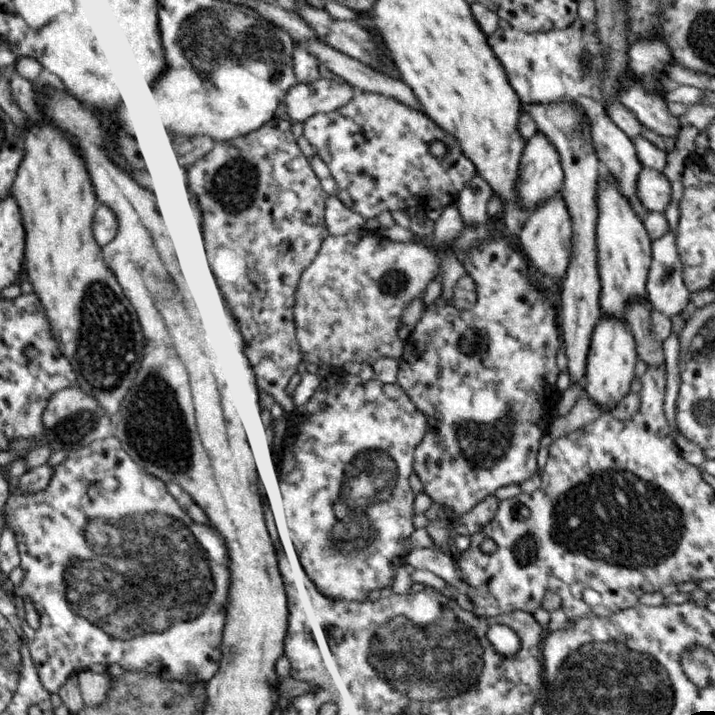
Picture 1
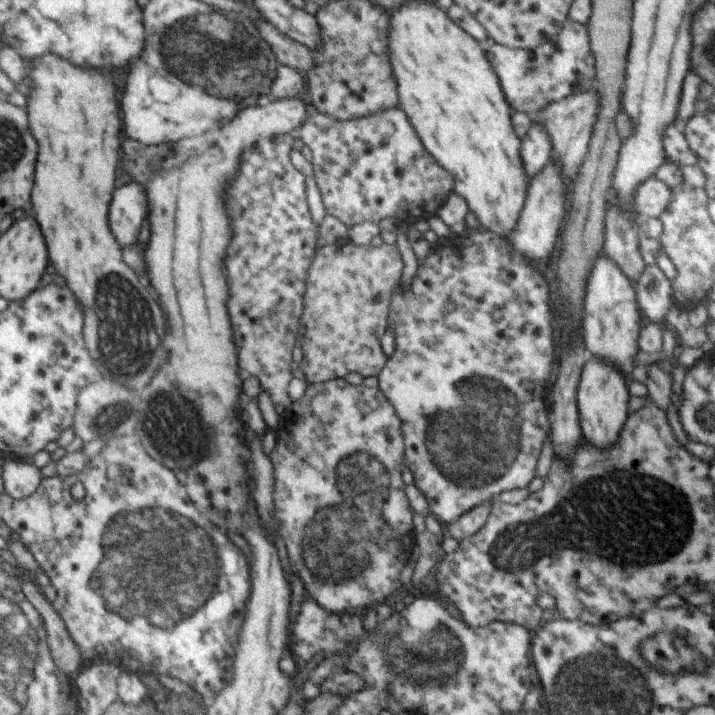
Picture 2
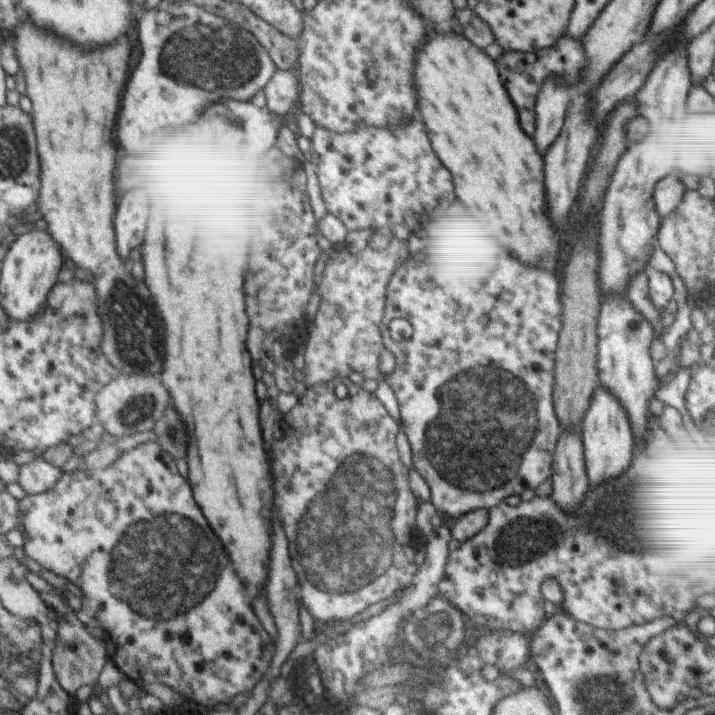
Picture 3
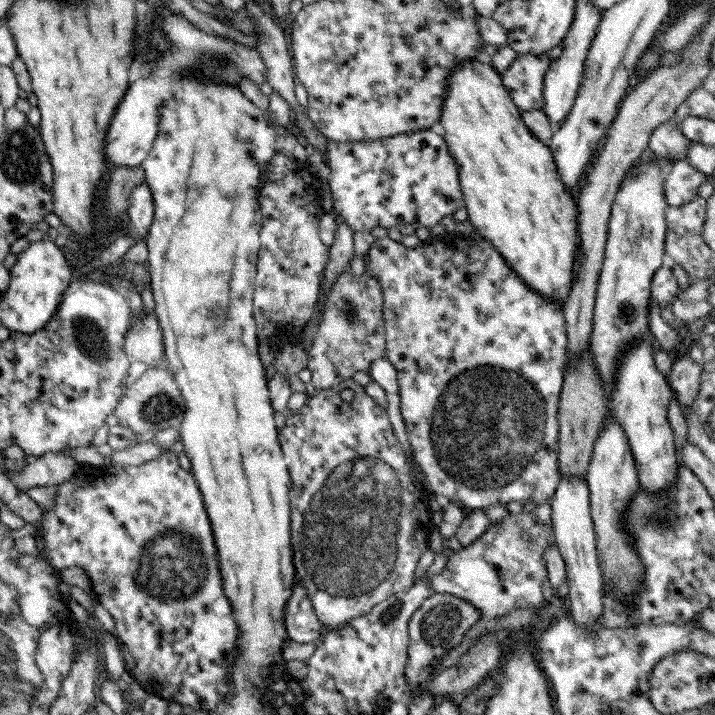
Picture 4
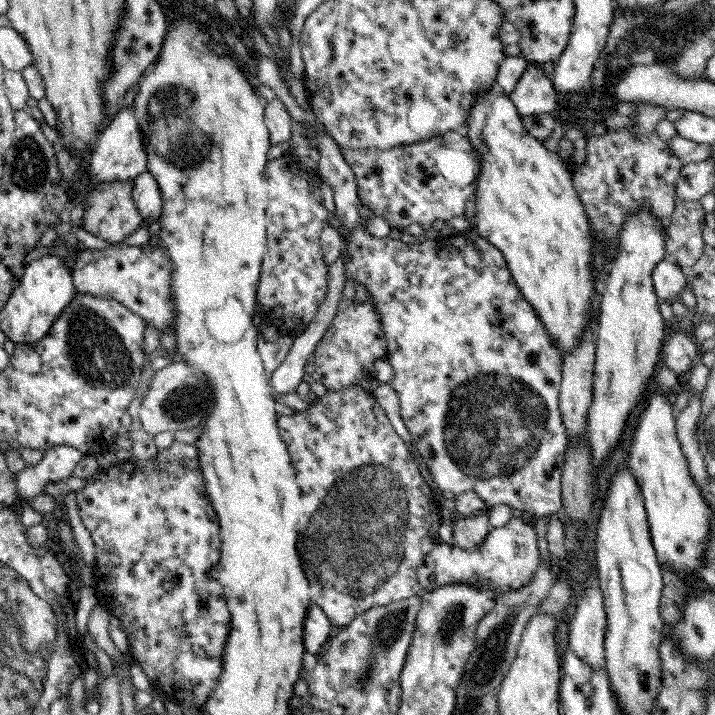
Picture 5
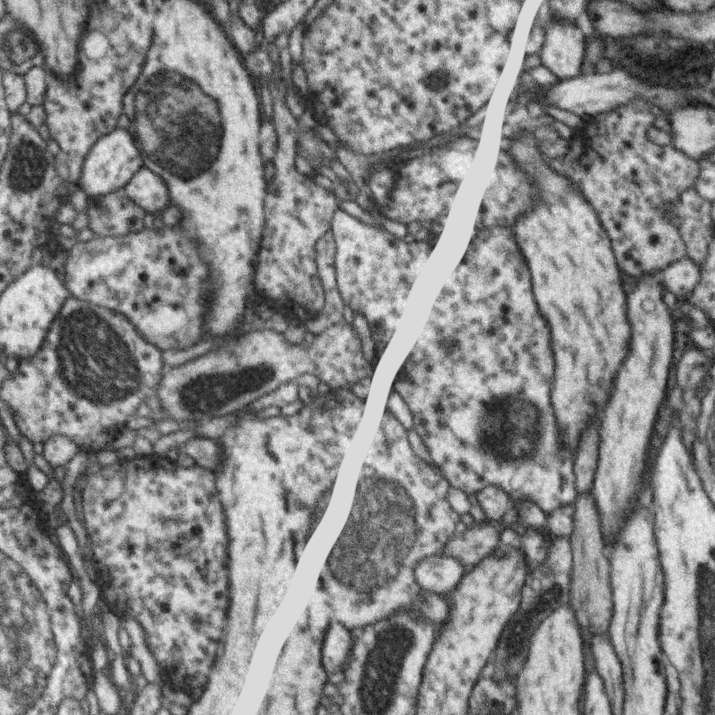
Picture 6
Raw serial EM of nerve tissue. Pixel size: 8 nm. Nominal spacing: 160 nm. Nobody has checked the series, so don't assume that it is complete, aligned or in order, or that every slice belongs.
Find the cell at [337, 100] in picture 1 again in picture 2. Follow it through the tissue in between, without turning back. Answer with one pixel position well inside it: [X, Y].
[190, 229]

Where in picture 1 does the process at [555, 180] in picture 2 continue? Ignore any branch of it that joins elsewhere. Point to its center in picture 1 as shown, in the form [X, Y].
[544, 239]

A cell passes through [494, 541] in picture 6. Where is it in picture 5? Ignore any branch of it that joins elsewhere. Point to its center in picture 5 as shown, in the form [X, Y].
[470, 532]

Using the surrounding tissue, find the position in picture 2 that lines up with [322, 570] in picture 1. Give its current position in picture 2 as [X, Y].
[319, 571]

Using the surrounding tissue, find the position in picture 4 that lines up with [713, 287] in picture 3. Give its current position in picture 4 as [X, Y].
[713, 287]

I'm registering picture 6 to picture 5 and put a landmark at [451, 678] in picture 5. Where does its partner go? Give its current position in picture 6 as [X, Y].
[462, 682]

